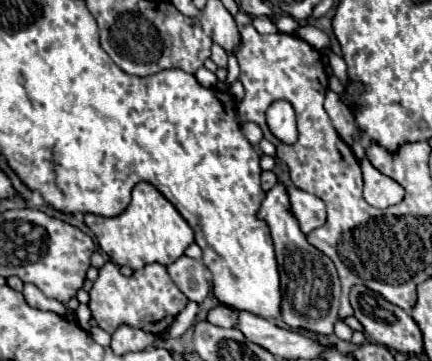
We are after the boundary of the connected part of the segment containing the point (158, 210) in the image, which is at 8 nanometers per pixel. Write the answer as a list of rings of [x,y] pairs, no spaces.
[[[139,182],[133,188],[133,198],[125,212],[113,218],[85,214],[85,224],[97,236],[101,250],[111,256],[111,260],[119,266],[143,268],[147,264],[163,264],[169,266],[179,256],[183,256],[185,248],[193,244],[193,230],[187,220],[179,214],[179,210],[151,184]]]

